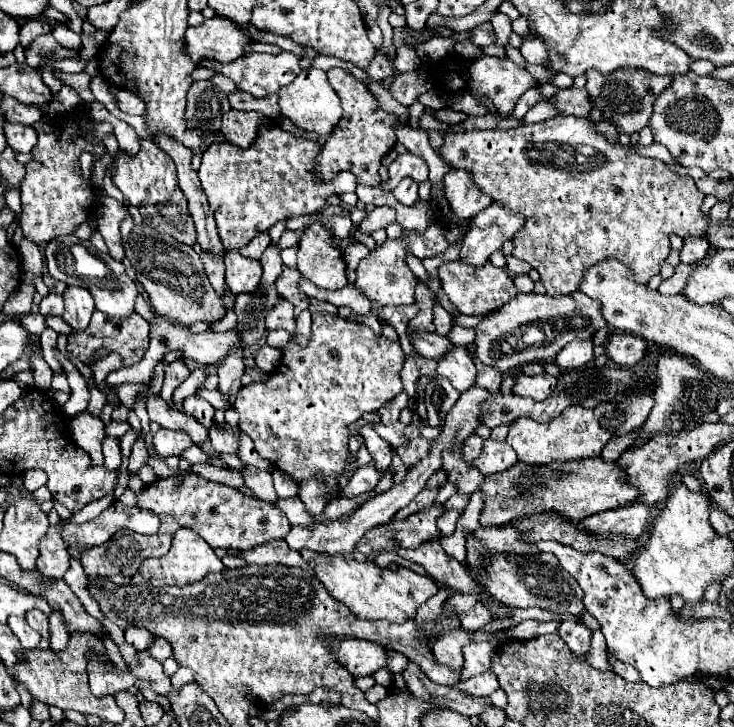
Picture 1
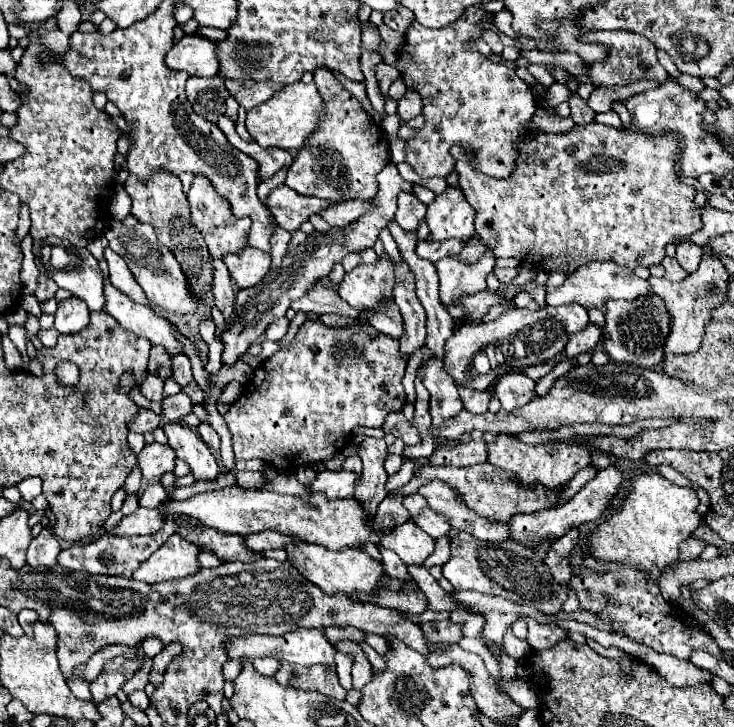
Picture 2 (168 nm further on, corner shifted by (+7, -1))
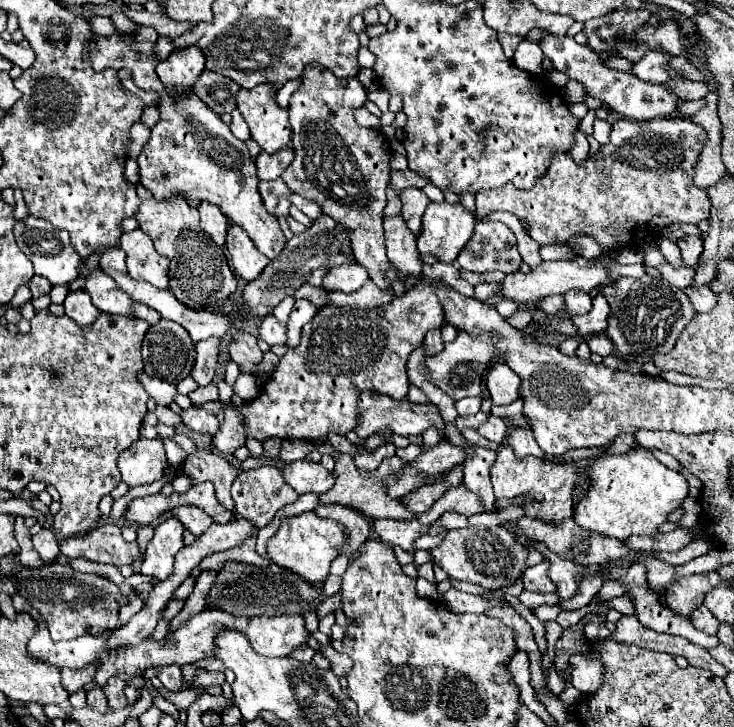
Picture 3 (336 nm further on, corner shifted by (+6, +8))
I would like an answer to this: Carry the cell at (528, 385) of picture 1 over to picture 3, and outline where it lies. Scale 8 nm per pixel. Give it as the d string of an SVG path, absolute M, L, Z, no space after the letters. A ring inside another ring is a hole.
M496 363L486 373L486 389L494 405L510 405L518 399L520 377L508 365Z

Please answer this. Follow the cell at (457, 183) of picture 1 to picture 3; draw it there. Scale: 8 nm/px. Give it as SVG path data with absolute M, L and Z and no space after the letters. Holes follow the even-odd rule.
M448 201L444 203L430 203L424 211L422 217L422 233L418 237L418 251L420 255L432 255L440 263L454 263L458 253L464 249L468 239L474 233L476 219L472 213L468 213L462 205L450 205Z

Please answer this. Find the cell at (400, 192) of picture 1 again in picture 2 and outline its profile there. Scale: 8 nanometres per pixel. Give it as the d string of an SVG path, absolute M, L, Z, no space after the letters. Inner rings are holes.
M411 192L399 194L399 208L397 208L395 220L399 222L401 228L417 230L417 224L425 216L425 212L427 212L427 206L423 202L415 200L415 196Z

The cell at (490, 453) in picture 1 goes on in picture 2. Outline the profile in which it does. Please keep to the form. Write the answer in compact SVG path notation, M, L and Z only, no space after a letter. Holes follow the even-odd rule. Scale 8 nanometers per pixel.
M471 440L467 444L457 444L455 448L437 448L431 454L431 464L445 466L475 466L487 460L487 442Z

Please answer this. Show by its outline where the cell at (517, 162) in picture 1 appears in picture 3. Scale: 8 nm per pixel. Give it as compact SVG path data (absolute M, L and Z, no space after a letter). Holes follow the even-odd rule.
M620 119L612 125L612 135L610 135L610 143L604 145L598 153L598 159L588 159L584 165L576 165L572 161L570 155L564 155L564 153L558 153L552 157L552 163L550 163L550 169L546 171L546 175L542 175L538 181L536 181L536 187L530 189L530 191L520 191L516 187L512 187L512 183L504 185L504 187L498 187L494 191L480 191L476 195L476 215L478 217L484 217L492 211L510 211L514 213L516 217L520 219L528 219L530 223L530 237L540 243L540 245L550 245L550 243L568 243L568 239L572 235L578 235L578 233L586 233L590 237L594 237L604 249L634 249L638 247L642 241L646 239L658 239L662 227L670 225L670 223L678 223L678 221L688 221L690 225L698 225L702 219L708 219L710 217L710 199L708 199L708 193L706 189L700 189L694 185L694 169L696 169L696 163L698 163L698 157L704 149L704 141L706 141L706 131L700 127L700 125L694 125L686 119L652 119L648 123L640 123L640 121L630 121L630 119Z

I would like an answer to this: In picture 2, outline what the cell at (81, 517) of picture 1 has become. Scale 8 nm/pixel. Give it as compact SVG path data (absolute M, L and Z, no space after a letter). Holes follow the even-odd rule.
M47 513L47 522L39 536L35 536L27 548L27 564L29 566L55 566L57 554L61 552L61 544L55 536L55 515Z

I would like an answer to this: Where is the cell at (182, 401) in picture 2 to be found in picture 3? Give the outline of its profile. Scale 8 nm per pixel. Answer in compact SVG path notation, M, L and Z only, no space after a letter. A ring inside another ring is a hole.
M140 373L138 381L142 387L146 387L146 393L156 401L156 405L170 405L172 403L172 397L176 395L176 387L172 383L160 381L156 377L148 377L146 373Z

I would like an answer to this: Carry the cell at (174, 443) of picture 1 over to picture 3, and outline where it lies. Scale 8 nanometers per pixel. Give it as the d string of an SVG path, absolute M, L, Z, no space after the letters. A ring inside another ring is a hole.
M140 437L136 443L132 443L132 447L122 451L118 459L122 481L128 487L148 485L158 481L166 465L168 465L168 459L160 439Z

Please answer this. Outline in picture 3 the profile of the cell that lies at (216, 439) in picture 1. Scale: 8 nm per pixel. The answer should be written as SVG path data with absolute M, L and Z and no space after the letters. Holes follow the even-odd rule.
M196 407L184 409L184 411L180 411L180 419L182 419L184 427L194 433L214 435L218 431L218 417L204 409L196 409Z

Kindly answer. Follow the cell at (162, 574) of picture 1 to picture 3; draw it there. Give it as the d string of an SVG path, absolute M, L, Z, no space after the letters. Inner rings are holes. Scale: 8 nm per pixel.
M174 517L162 521L154 529L152 541L146 545L146 557L140 573L150 575L158 581L168 579L174 567L174 557L180 551L180 547L184 547L182 533L184 533L184 525Z

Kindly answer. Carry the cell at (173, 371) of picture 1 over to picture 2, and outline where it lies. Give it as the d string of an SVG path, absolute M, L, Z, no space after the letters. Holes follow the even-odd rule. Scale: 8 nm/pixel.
M175 354L171 358L171 378L175 382L179 382L181 386L187 386L189 380L191 380L189 366L191 366L191 362L189 362L189 358L185 354Z

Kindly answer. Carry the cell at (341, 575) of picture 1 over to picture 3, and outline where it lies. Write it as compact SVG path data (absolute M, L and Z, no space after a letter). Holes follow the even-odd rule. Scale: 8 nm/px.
M306 511L296 517L284 517L280 521L280 527L268 539L266 555L272 563L294 571L296 575L300 575L302 579L306 579L310 583L316 583L316 581L324 581L328 577L330 563L334 561L334 557L338 557L338 547L344 541L346 541L346 531L338 521L322 519L316 513Z

